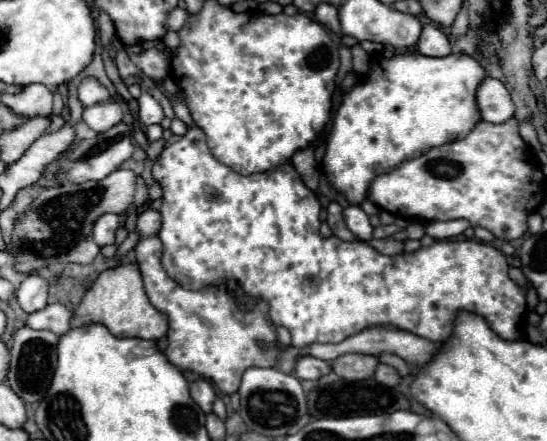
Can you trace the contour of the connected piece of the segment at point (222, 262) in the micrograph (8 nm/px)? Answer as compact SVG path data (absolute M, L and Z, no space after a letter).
M157 80L155 84L163 96L169 98L175 116L187 124L187 134L167 144L151 168L153 180L163 190L163 204L159 208L163 220L159 230L159 240L163 242L161 262L165 272L179 286L201 290L235 282L241 288L241 298L237 298L239 310L249 312L257 302L265 302L269 306L269 320L273 326L285 326L291 332L293 346L341 342L375 326L403 328L415 332L415 336L445 344L453 334L453 324L459 312L483 316L491 330L503 340L519 338L517 324L519 316L523 318L525 312L525 290L509 278L509 266L497 248L479 240L437 240L431 246L409 254L385 256L365 242L345 242L337 236L323 238L319 234L321 204L301 182L293 164L285 162L273 170L251 176L235 172L213 156L205 132L191 120L189 108L165 90L163 80Z

